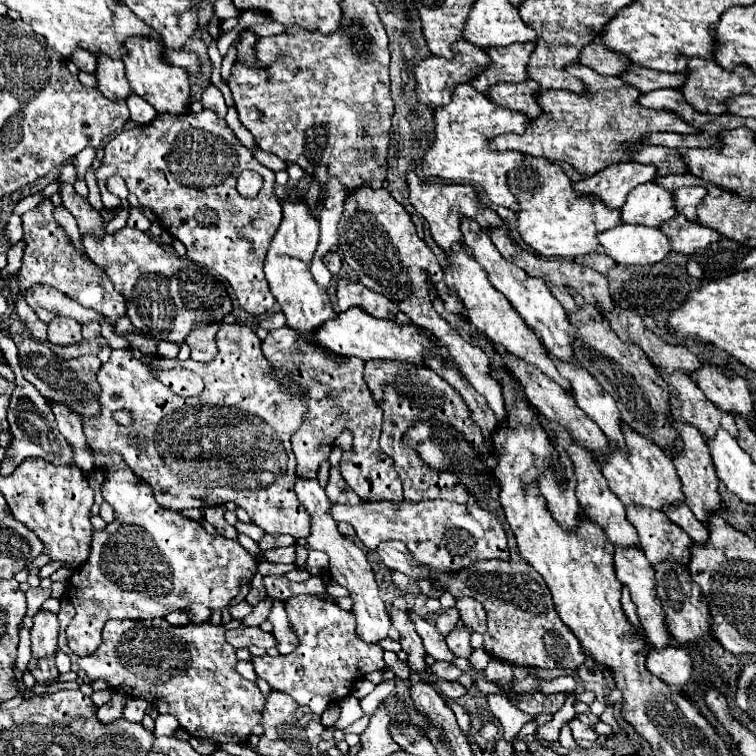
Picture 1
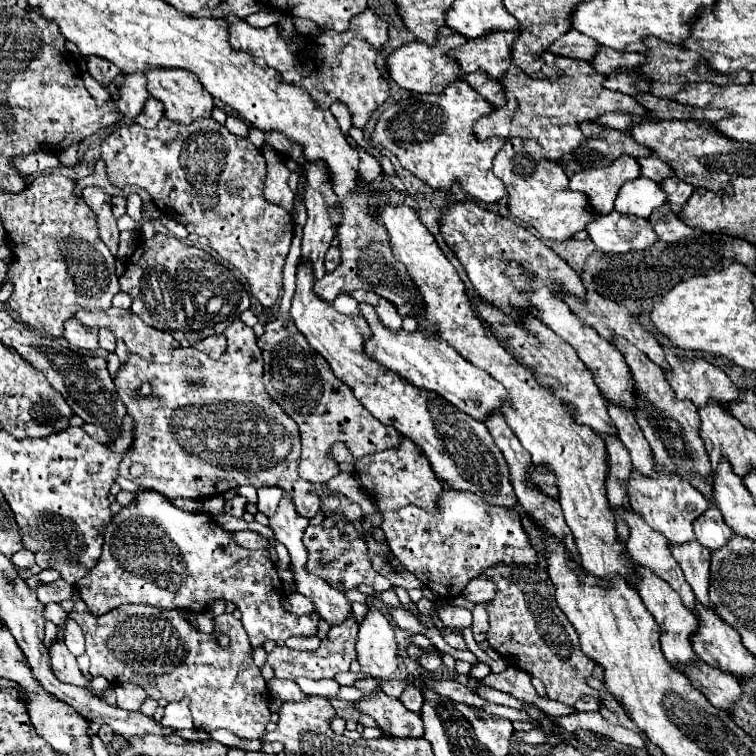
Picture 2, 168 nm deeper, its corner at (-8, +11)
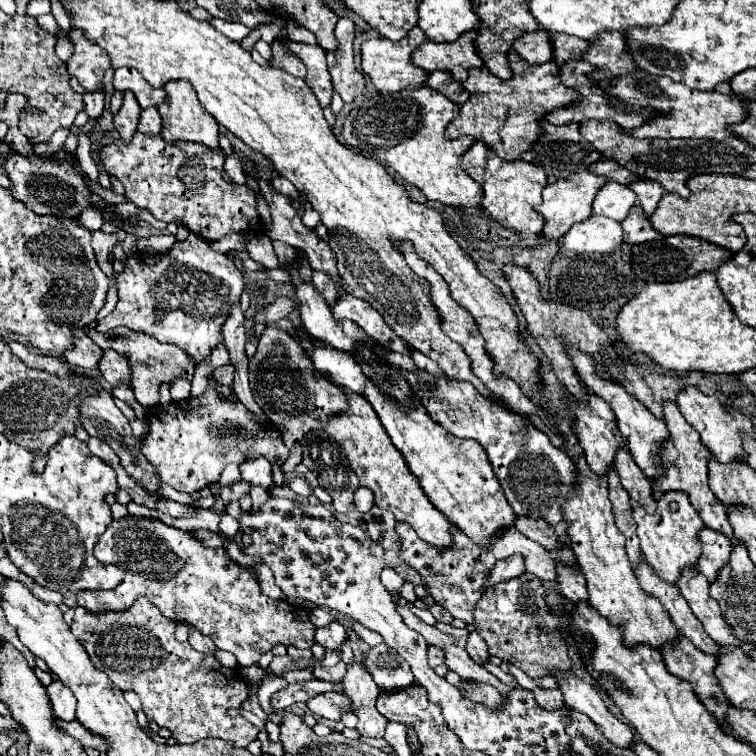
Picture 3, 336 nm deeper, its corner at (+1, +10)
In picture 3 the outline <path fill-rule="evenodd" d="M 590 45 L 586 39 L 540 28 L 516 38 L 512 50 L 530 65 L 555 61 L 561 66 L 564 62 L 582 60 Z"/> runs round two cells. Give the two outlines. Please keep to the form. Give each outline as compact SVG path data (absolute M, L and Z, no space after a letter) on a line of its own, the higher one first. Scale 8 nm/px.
M544 28L532 33L524 33L522 37L516 38L512 50L519 53L520 58L530 65L554 61L553 41Z
M551 31L548 33L553 41L554 61L560 66L564 62L582 60L583 54L587 53L591 45L590 41L579 37Z

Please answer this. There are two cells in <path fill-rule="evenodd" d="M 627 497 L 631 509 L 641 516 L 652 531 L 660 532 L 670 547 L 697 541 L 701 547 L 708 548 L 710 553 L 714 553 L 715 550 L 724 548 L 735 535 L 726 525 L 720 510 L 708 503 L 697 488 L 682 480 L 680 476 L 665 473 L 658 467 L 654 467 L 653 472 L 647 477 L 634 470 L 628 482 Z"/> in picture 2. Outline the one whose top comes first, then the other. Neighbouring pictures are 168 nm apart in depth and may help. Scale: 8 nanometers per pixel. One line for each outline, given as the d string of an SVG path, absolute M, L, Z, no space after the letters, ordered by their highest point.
M654 467L653 472L647 477L634 470L633 476L628 482L627 497L631 509L641 516L652 531L660 532L670 547L696 541L693 523L711 506L711 503L708 503L708 500L692 484L685 482L680 476L673 475L673 473L665 473L658 467Z
M712 504L705 514L696 518L695 523L693 523L693 530L696 541L701 544L701 547L708 548L710 553L724 548L735 535L735 532L726 525L720 510Z

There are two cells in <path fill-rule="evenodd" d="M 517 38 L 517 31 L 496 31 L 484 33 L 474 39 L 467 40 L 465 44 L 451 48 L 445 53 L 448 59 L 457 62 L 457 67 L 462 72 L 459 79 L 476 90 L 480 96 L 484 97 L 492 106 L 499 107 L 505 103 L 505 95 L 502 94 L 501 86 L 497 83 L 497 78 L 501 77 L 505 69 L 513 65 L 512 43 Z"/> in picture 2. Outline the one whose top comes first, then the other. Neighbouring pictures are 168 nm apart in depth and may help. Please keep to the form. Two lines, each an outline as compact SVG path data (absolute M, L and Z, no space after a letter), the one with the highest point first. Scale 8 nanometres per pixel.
M517 31L484 33L484 36L466 39L465 44L451 48L445 56L457 62L462 73L482 71L485 76L497 79L513 65L511 51L516 38Z
M484 72L462 73L459 79L465 80L465 83L476 90L492 106L499 107L505 103L505 95L502 94L501 86L497 83L497 79L485 76Z

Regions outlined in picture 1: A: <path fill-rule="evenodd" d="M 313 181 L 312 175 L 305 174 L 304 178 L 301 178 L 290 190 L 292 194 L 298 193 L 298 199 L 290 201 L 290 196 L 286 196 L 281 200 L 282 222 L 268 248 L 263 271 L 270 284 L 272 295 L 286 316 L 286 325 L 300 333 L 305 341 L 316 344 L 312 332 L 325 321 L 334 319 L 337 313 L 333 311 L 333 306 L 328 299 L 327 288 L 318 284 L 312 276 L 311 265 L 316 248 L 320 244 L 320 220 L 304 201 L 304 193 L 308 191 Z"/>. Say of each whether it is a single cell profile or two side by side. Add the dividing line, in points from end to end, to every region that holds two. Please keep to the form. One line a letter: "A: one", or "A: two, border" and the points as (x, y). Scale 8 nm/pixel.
A: one

